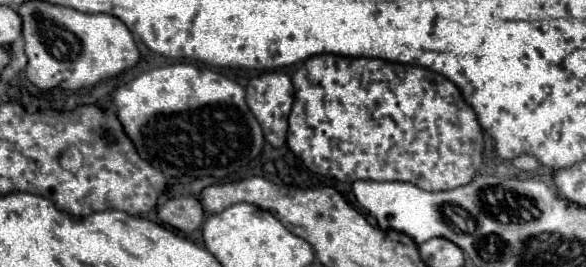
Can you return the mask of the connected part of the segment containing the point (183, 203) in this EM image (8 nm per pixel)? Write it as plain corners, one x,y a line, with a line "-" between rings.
177,197
177,199
169,199
159,211
157,211
159,219
177,229
177,231
185,231
191,233
195,229
201,227
203,223
203,207
199,205
199,201
195,197

